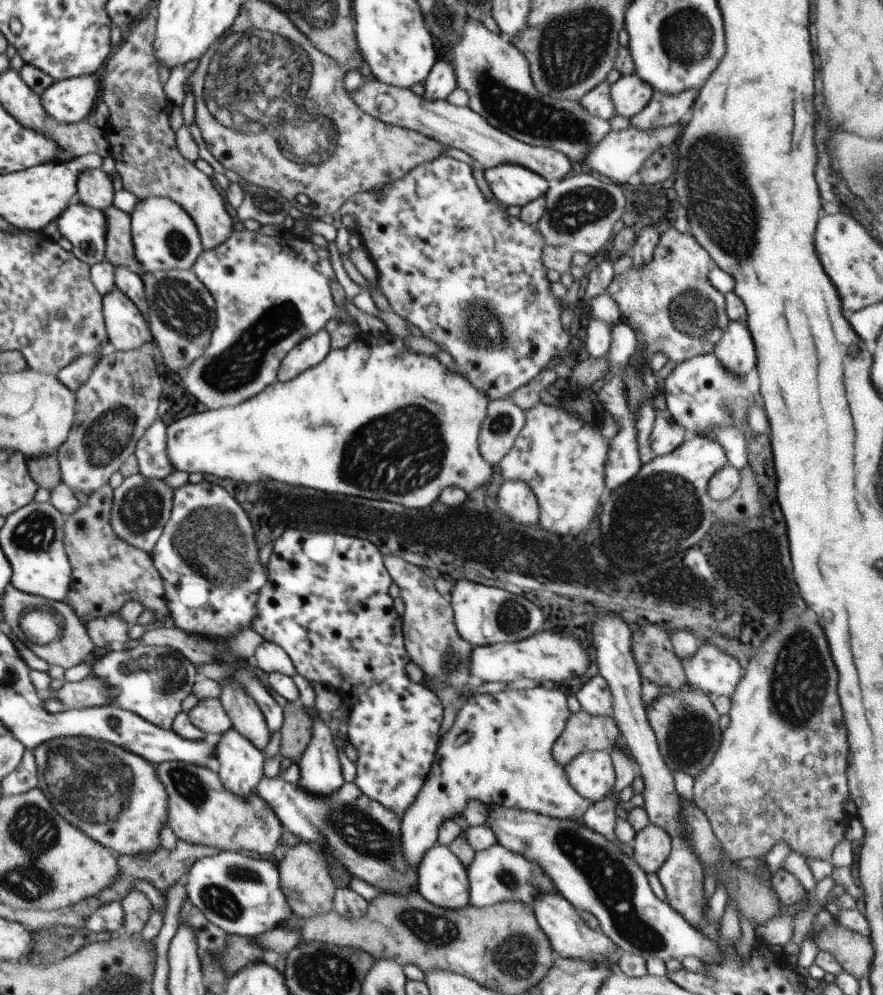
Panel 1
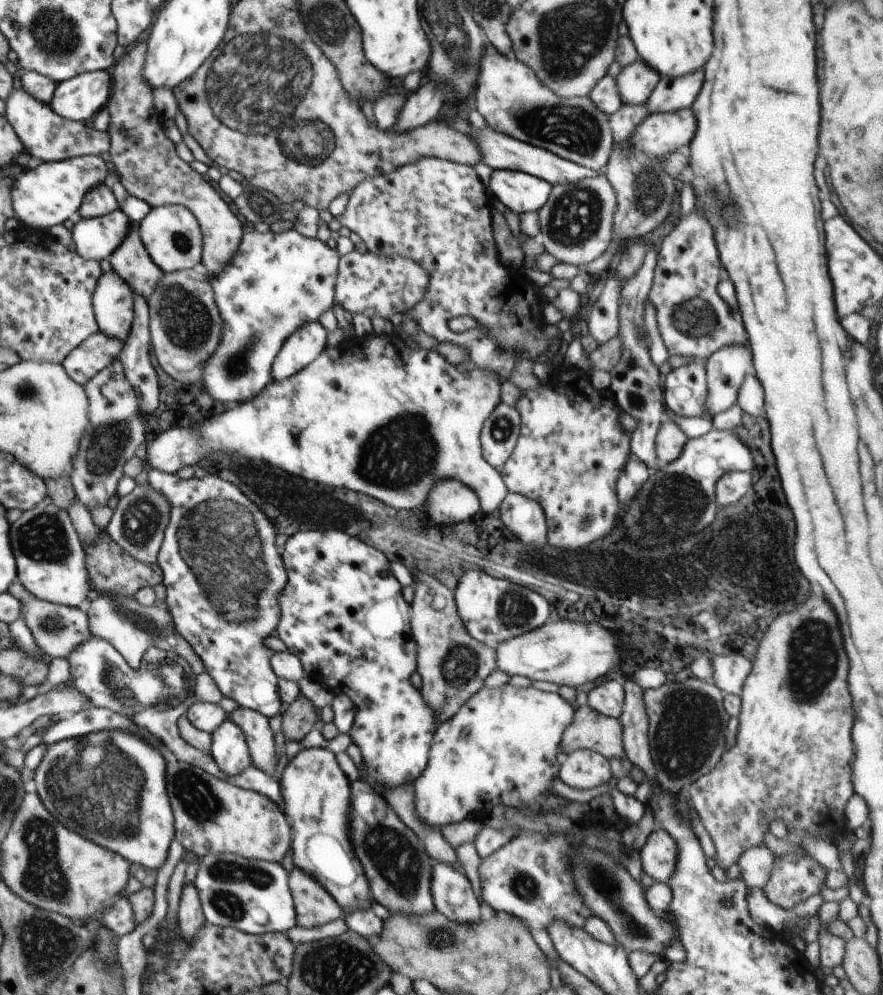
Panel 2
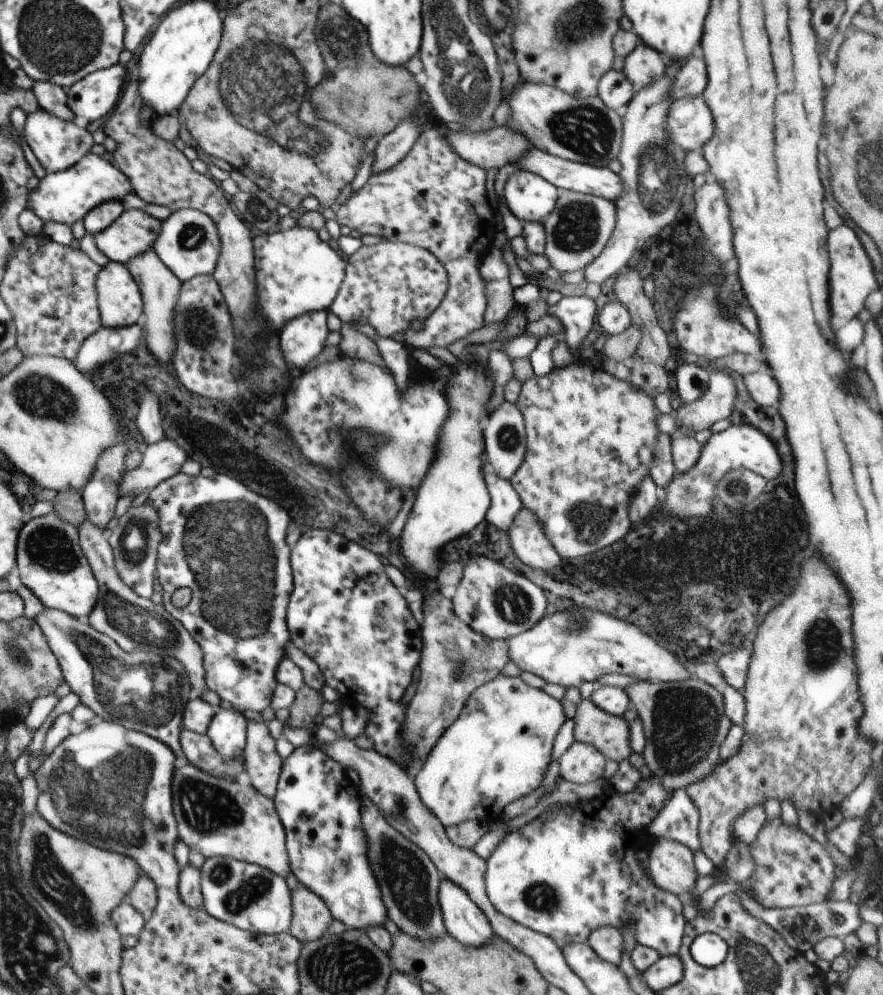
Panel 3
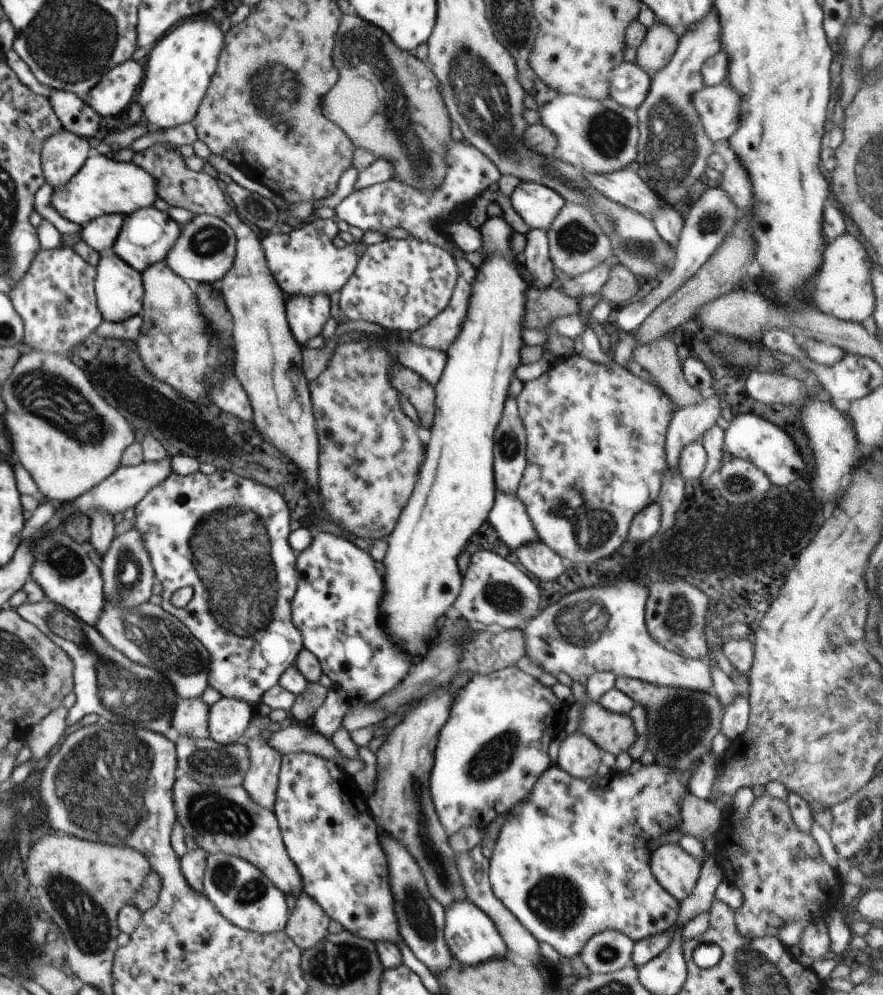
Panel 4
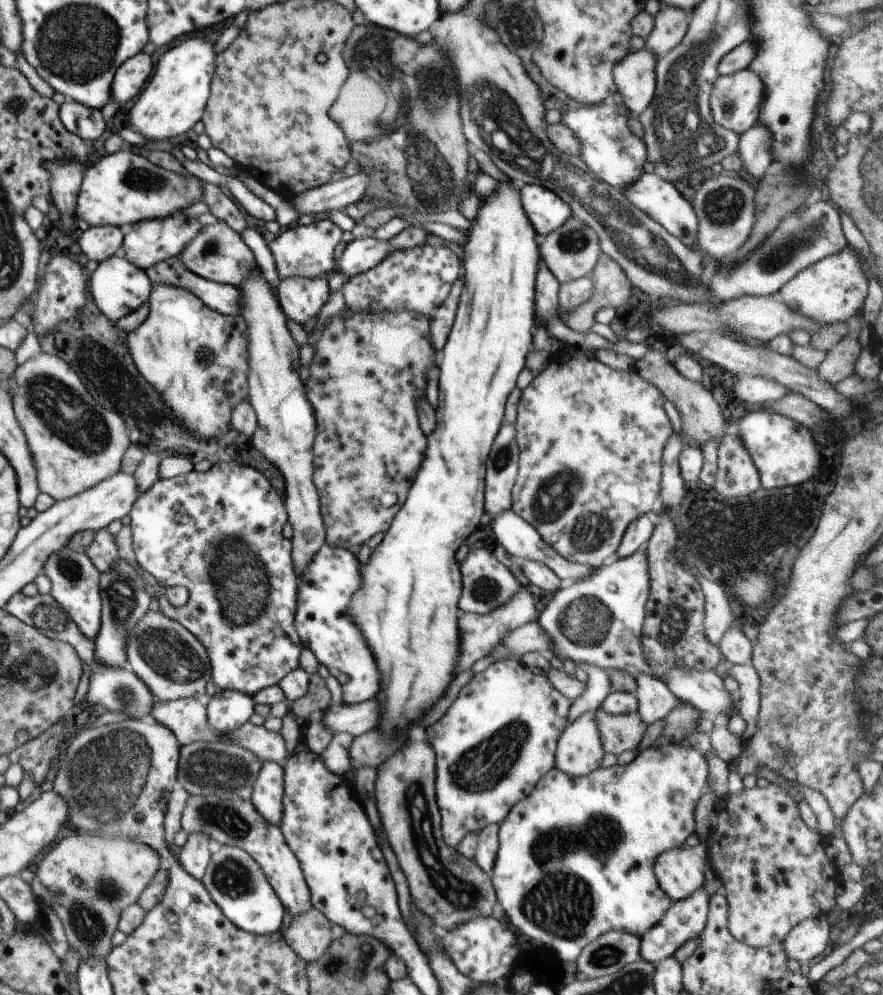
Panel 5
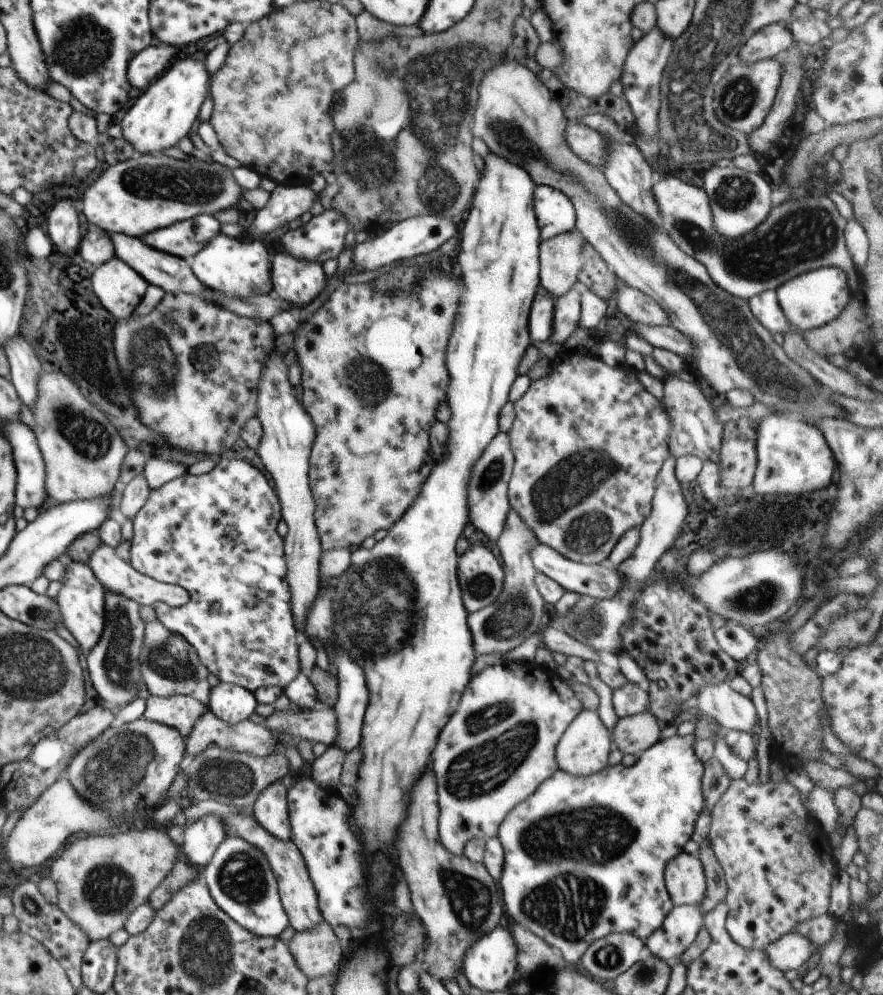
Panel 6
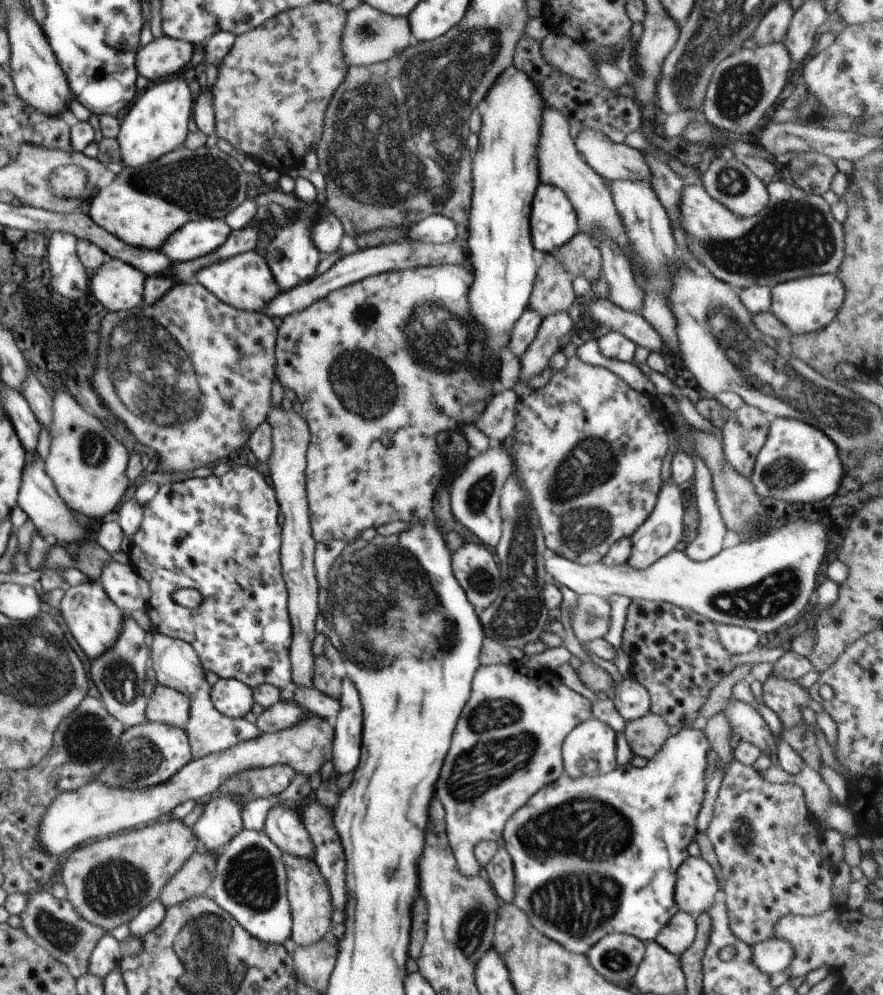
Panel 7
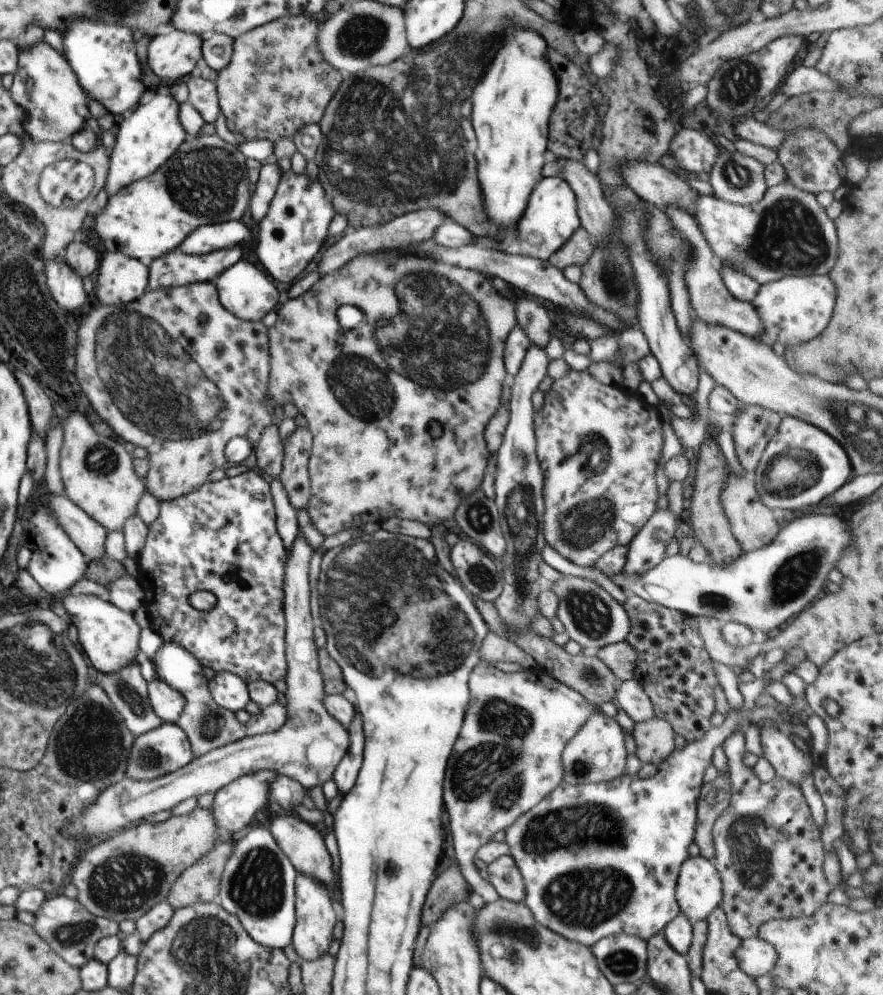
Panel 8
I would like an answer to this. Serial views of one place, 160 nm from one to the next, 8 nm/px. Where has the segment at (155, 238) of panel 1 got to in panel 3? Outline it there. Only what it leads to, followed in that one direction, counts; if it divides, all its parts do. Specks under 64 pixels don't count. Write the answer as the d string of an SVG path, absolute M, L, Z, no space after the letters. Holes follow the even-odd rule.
M177 209L166 220L161 221L159 236L153 248L159 259L181 280L189 281L195 276L212 275L221 251L221 238L216 223L198 209Z

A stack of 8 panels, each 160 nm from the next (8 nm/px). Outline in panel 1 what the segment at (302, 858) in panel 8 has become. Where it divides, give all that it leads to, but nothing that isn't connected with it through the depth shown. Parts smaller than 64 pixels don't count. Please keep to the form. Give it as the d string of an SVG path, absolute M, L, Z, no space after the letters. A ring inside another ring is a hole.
M232 680L222 683L221 689L222 694L219 699L230 717L231 727L264 752L271 739L271 732L260 707L238 683Z

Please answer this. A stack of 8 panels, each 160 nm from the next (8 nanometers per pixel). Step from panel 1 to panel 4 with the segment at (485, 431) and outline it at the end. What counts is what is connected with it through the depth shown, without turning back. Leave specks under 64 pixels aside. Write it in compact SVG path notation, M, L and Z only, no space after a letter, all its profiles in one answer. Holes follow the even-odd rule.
M513 398L506 400L504 416L494 434L495 488L515 494L527 465L526 431Z

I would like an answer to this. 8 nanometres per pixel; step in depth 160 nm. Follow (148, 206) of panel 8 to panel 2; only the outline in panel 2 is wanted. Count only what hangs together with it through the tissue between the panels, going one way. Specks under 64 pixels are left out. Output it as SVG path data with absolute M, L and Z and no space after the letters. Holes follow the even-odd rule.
M82 155L58 162L42 163L15 178L11 188L11 201L18 220L26 226L44 230L66 222L78 211L85 194L96 185L109 184L110 168L100 155Z

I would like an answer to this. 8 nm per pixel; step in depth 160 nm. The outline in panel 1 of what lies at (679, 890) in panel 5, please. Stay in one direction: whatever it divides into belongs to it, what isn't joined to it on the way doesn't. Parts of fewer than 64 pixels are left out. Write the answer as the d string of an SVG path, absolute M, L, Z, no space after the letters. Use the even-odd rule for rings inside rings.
M654 824L635 834L634 860L645 873L655 872L664 866L671 853L670 835Z

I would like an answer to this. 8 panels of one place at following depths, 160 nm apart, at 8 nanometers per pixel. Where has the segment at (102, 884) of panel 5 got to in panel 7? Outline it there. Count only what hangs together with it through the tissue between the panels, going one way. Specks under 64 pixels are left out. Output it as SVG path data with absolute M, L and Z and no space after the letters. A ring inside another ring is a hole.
M178 819L158 821L152 826L145 825L98 839L88 846L80 845L61 860L67 899L83 919L110 934L112 929L129 923L143 908L158 899L164 885L199 849L193 828Z

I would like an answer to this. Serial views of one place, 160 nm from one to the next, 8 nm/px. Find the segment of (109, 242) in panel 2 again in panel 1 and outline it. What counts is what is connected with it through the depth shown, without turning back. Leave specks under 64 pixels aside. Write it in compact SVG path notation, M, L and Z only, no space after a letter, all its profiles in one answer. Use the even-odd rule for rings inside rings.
M74 200L55 220L61 236L72 243L72 254L91 266L106 260L105 212Z

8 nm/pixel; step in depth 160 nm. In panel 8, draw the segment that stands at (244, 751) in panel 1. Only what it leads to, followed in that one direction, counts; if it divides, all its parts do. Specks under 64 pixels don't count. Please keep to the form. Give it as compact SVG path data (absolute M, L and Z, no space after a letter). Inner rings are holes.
M215 671L215 676L209 680L209 691L216 704L233 713L242 710L251 700L245 680L230 671Z

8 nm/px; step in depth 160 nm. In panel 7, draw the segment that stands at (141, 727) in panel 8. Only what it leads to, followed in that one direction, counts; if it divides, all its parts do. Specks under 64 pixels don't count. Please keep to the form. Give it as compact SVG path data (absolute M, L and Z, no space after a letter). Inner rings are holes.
M123 612L125 618L122 632L113 646L91 664L90 676L101 694L106 710L118 719L126 729L145 723L147 698L144 697L145 676L150 673L151 652L145 643L144 631L132 618Z

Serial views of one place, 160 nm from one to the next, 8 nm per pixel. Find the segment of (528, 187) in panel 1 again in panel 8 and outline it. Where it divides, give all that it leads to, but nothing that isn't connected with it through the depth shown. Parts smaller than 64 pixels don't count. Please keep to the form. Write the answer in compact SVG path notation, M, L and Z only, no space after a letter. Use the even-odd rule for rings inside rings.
M560 175L542 177L529 196L525 211L517 224L519 248L522 256L548 261L581 227L577 213L577 196Z

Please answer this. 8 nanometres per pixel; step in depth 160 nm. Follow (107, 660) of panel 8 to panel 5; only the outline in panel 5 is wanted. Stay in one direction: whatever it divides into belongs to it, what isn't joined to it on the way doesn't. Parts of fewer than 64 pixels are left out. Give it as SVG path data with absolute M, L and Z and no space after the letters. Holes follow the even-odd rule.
M68 545L52 553L44 567L44 573L51 580L51 592L65 614L71 616L81 633L94 641L101 625L101 594L99 592L100 572L85 555L72 550Z

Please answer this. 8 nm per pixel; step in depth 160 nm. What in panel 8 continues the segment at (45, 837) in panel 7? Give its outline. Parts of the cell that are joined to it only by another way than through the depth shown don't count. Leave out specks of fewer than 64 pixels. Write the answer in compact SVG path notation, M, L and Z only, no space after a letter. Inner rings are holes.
M297 428L288 438L279 480L288 493L291 506L298 512L311 497L308 463L313 450L313 436L308 428ZM300 530L290 550L283 580L287 662L284 678L286 722L276 732L244 736L204 756L194 757L185 767L164 776L152 780L136 780L126 776L120 782L106 787L89 809L71 817L67 825L70 837L88 840L92 835L112 835L150 814L173 809L179 802L190 797L198 798L206 792L216 793L233 780L261 770L273 770L278 775L286 775L298 781L305 789L322 787L324 782L333 778L336 767L349 751L350 737L348 730L326 710L323 703L326 692L314 638L315 623L311 615L311 586L308 580L308 565L314 550Z

